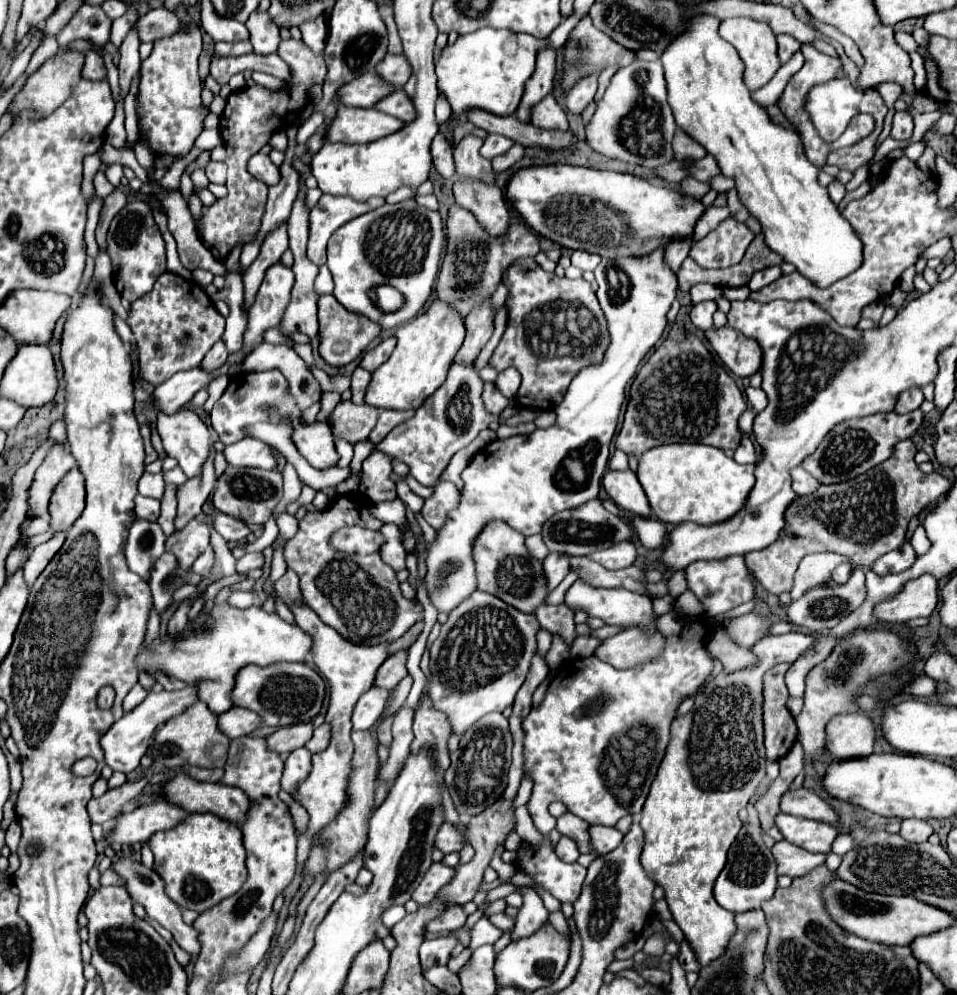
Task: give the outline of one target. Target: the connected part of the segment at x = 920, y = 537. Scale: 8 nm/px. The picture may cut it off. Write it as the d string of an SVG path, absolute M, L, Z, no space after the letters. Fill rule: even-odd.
M922 525L916 527L910 543L912 543L912 547L914 547L914 551L916 551L918 555L924 555L924 553L928 551L928 539L926 539L926 533L924 533L924 527L922 527Z

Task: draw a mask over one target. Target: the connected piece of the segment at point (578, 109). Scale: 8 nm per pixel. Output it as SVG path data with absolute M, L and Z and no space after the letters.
M598 75L584 77L582 81L578 81L578 85L574 85L570 95L566 97L566 107L572 115L582 115L582 111L588 107L588 103L594 101L594 93L596 93L596 87L598 87L596 77Z

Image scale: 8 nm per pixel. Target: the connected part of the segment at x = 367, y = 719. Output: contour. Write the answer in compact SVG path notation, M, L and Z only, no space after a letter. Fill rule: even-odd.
M372 685L366 693L362 693L362 697L358 699L358 703L354 707L354 715L352 715L354 731L366 731L380 719L382 711L386 707L388 695L390 695L390 691L376 687L376 685Z

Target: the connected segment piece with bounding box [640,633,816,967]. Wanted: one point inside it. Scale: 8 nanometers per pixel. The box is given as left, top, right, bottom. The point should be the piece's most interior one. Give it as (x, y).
(715, 760)

